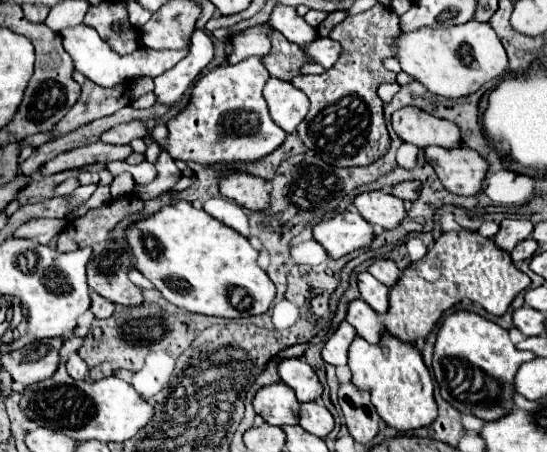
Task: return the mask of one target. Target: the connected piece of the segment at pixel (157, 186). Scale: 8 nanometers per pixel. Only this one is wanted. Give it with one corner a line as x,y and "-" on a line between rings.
164,152
160,154
160,158
156,162
156,170
158,170
158,178
154,182
150,182
144,188
136,188
134,190
142,200
150,200
150,198
160,196
162,192
172,188
180,180
180,176
182,176
182,172
176,168
174,160
170,156
166,156

